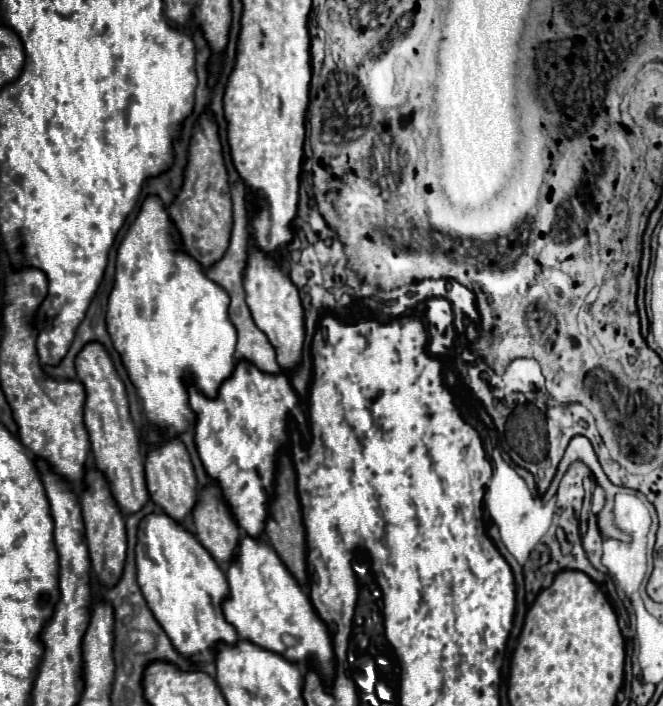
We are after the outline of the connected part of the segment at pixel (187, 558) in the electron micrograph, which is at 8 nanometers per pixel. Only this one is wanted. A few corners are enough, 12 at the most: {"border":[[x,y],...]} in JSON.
{"border":[[140,520],[136,570],[180,654],[238,640],[226,576],[182,522]]}

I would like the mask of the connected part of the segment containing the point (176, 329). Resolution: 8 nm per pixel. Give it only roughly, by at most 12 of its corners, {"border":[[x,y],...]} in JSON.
{"border":[[146,196],[106,324],[152,426],[234,370],[230,298]]}

